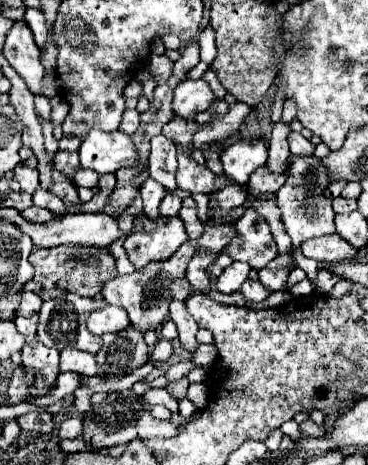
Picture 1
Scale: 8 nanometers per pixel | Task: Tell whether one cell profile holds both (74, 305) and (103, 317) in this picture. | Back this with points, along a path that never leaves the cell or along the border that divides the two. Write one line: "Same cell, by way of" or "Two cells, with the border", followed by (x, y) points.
Two cells, with the border (101, 335), (92, 334), (85, 327), (85, 317), (92, 310), (101, 308), (101, 305), (105, 303)

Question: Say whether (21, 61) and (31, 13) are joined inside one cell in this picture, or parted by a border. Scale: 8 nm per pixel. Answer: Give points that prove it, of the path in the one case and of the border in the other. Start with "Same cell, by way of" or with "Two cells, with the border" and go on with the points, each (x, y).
Two cells, with the border (24, 19), (26, 21), (26, 24), (28, 24), (30, 30), (32, 31), (37, 47), (40, 48), (41, 51)

